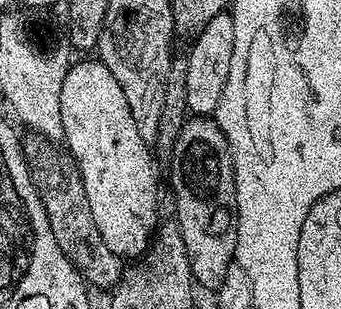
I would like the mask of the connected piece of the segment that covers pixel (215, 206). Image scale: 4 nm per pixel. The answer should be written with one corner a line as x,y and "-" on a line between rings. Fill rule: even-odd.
191,118
183,125
181,134
169,157
171,163
171,192
175,195
174,219
181,226
181,238
185,242
185,254
189,258
191,279
203,290
217,290
225,282
225,270
236,263
237,213
235,210
235,167
231,164
231,152
227,149
225,134
211,118

